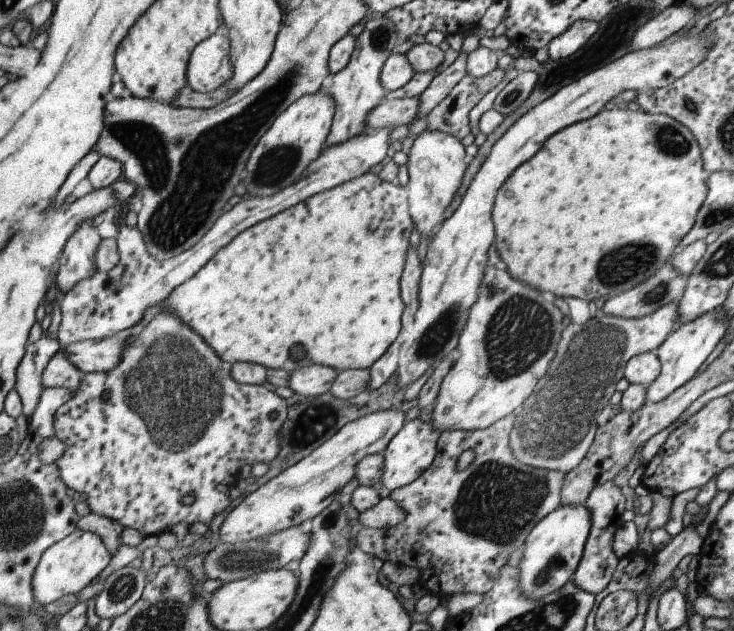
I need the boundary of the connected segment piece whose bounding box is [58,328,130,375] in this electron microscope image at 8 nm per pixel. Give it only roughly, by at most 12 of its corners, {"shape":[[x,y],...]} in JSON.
{"shape":[[130,328],[109,339],[62,344],[82,375],[119,363]]}

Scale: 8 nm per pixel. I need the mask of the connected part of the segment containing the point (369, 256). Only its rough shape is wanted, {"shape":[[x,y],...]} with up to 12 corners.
{"shape":[[406,186],[256,223],[165,298],[229,365],[369,369]]}

